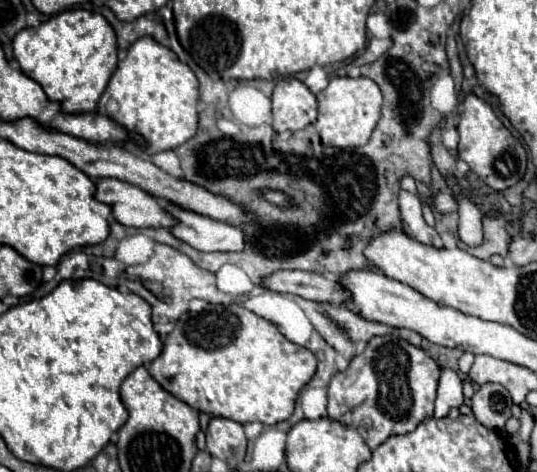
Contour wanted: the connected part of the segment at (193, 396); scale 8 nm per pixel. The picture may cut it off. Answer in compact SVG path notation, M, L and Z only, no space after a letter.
M235 304L203 310L197 314L183 314L173 332L165 338L163 352L149 364L149 374L175 398L187 402L197 412L209 416L223 416L239 424L263 422L277 424L293 414L299 390L313 378L317 358L303 346L289 342L275 324Z

